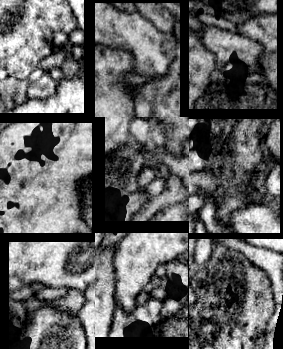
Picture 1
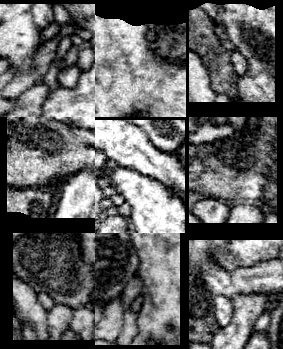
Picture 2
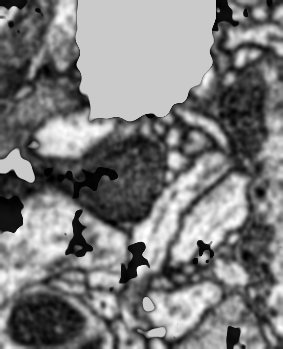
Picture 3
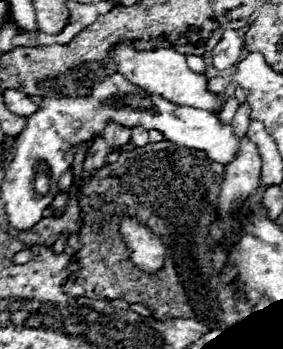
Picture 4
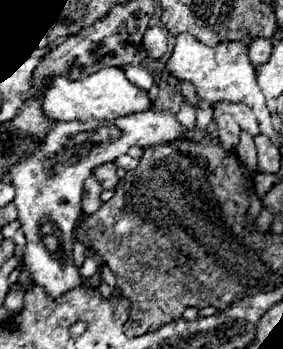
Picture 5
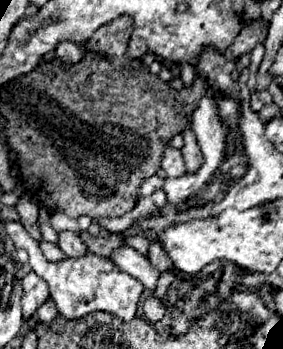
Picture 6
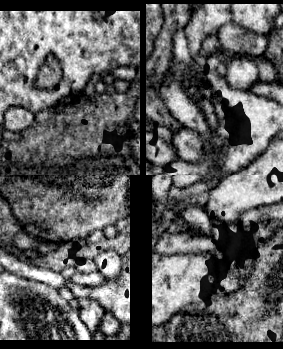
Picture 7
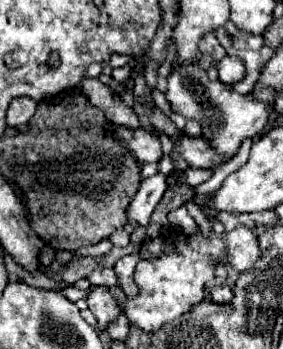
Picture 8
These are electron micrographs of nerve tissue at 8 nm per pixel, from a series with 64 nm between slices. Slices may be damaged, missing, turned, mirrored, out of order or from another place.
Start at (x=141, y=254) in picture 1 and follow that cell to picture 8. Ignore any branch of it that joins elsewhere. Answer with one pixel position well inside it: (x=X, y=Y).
(x=276, y=172)

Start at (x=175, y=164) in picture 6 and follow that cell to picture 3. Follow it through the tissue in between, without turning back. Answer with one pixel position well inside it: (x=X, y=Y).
(x=197, y=141)

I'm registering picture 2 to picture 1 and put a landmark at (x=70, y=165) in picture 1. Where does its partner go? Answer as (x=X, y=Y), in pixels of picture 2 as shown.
(x=81, y=239)

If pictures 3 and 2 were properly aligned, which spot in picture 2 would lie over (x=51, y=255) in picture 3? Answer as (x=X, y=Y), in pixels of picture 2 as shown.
(x=165, y=289)

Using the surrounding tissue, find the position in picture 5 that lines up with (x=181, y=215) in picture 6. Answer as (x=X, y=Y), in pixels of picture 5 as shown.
(x=111, y=127)

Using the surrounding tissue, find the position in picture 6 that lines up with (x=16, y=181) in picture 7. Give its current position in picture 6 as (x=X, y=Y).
(x=35, y=134)

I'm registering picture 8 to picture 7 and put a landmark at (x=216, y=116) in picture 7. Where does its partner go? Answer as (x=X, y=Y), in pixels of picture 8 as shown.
(x=212, y=113)

